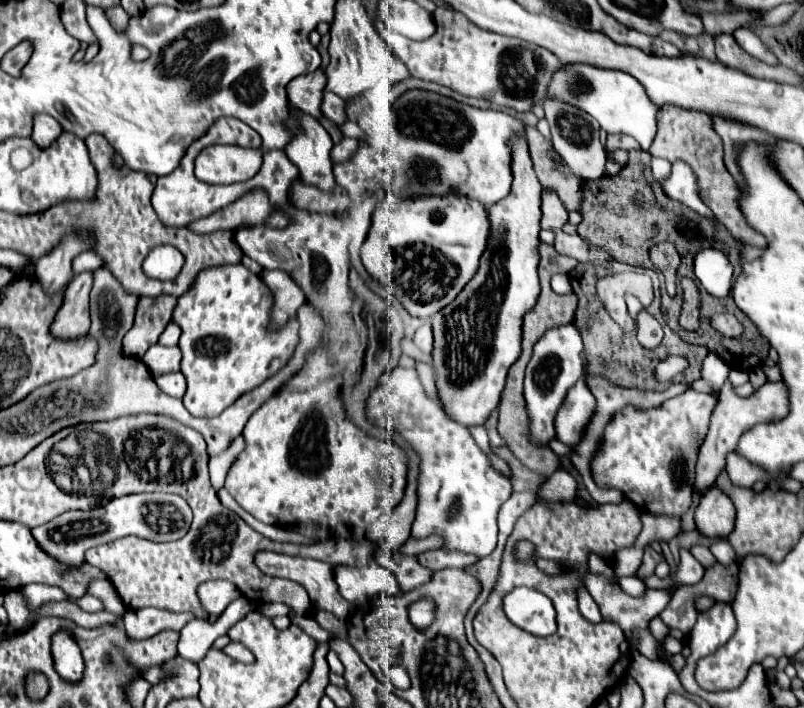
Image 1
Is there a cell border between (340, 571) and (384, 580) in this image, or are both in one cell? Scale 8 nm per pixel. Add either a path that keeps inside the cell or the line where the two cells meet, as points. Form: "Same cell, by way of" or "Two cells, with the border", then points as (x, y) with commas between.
Same cell, by way of (362, 583)

